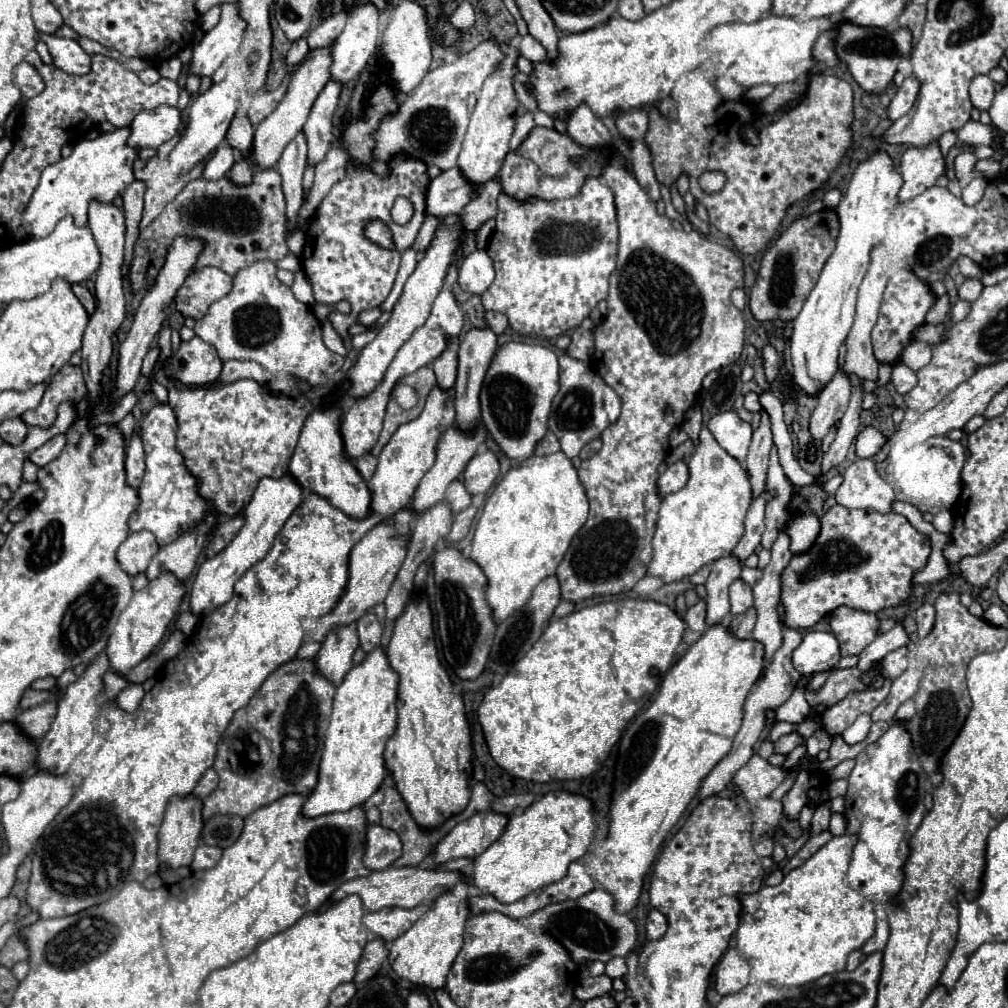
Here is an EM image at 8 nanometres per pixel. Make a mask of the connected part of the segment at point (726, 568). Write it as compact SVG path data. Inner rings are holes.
M727 555L711 563L707 587L707 625L719 625L729 615L729 585L739 579L741 563L737 557Z

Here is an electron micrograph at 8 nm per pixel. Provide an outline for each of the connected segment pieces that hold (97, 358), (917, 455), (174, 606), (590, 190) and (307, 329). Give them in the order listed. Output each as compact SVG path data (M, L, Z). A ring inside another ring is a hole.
M91 201L89 205L89 229L95 235L95 243L101 253L101 265L95 279L95 297L97 297L97 309L89 319L89 325L83 333L83 349L81 349L81 369L85 377L85 385L89 389L89 397L97 399L101 395L101 373L107 367L111 359L111 337L117 331L117 327L125 319L125 297L123 297L123 245L125 245L125 217L119 207L113 203L97 203Z
M893 434L887 441L890 447L888 458L882 463L877 463L876 468L884 479L891 483L891 487L895 491L895 499L915 505L921 513L936 514L943 508L951 509L955 505L959 493L961 493L961 469L963 469L963 463L965 463L965 451L963 451L961 443L951 441L949 437L931 437L925 443L919 443L919 445L913 445L913 447L907 447L901 441L895 447L895 445L891 445L891 437L893 437Z
M161 573L157 579L149 581L149 585L145 589L141 589L133 595L131 603L121 613L121 617L119 617L119 621L107 641L105 653L107 653L107 659L109 659L115 673L127 675L137 663L141 663L143 659L147 659L153 653L153 649L163 639L167 625L171 623L175 611L179 609L183 593L185 593L185 587L175 575Z
M587 177L575 197L561 201L543 201L537 197L519 201L501 191L495 221L497 227L487 245L487 253L495 265L495 281L481 295L483 307L507 315L509 327L522 336L554 339L577 329L591 309L607 297L609 275L617 267L619 230L611 189L599 177Z
M255 261L255 265L241 269L231 293L209 307L209 313L195 323L195 333L217 349L221 361L255 361L273 375L287 375L309 385L327 385L341 371L345 359L325 347L321 323L311 307L297 301L275 273L273 261Z

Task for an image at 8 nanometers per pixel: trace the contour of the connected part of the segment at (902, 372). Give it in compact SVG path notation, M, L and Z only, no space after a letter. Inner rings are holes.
M897 363L897 365L893 365L893 377L891 377L891 381L893 381L897 393L905 395L907 391L911 391L917 385L917 375L907 365Z

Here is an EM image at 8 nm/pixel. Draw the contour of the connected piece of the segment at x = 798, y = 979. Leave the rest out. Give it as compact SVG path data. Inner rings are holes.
M849 833L833 837L801 867L787 873L779 885L763 885L755 893L739 895L743 913L735 933L735 949L751 965L751 983L789 989L843 971L849 953L873 935L873 905L845 885L855 841ZM755 909L765 911L763 921L753 921Z

